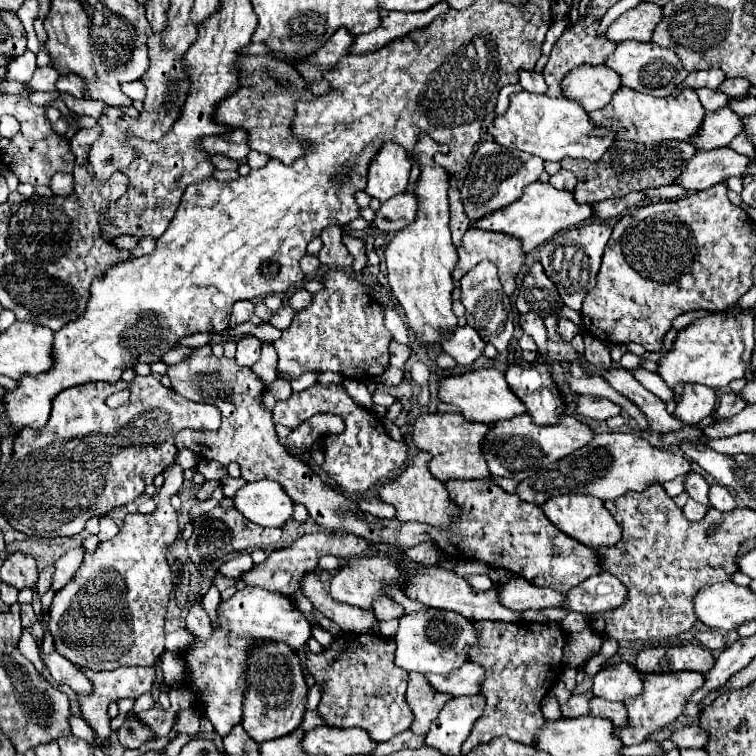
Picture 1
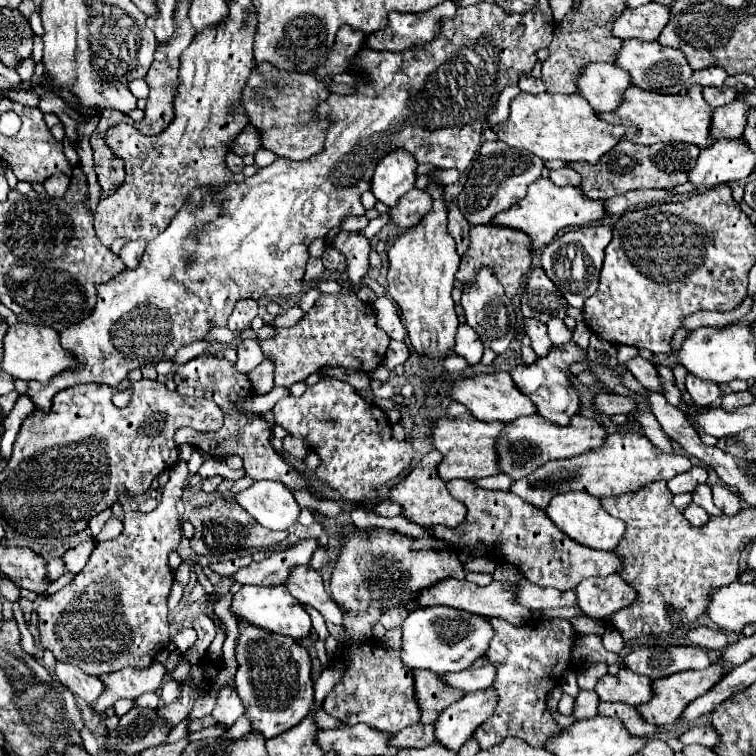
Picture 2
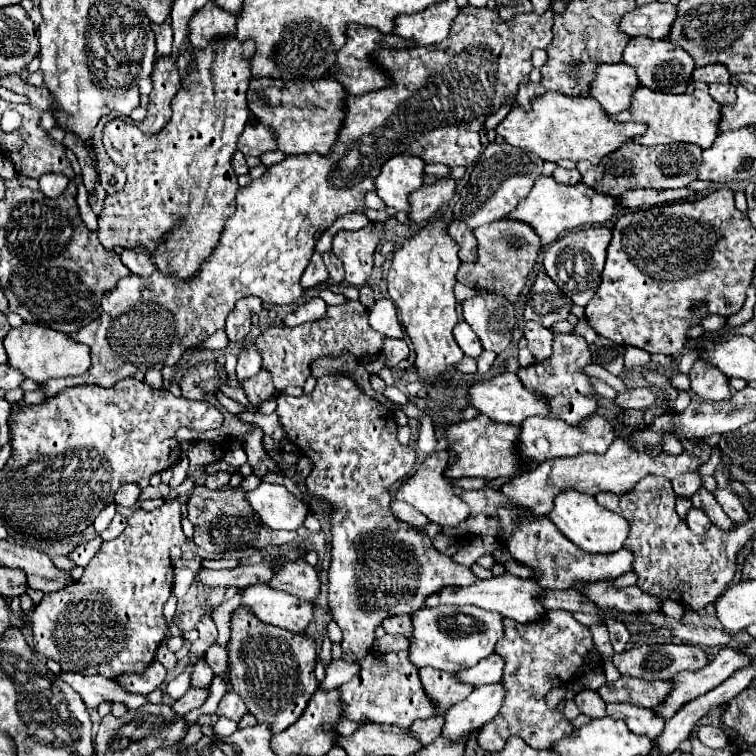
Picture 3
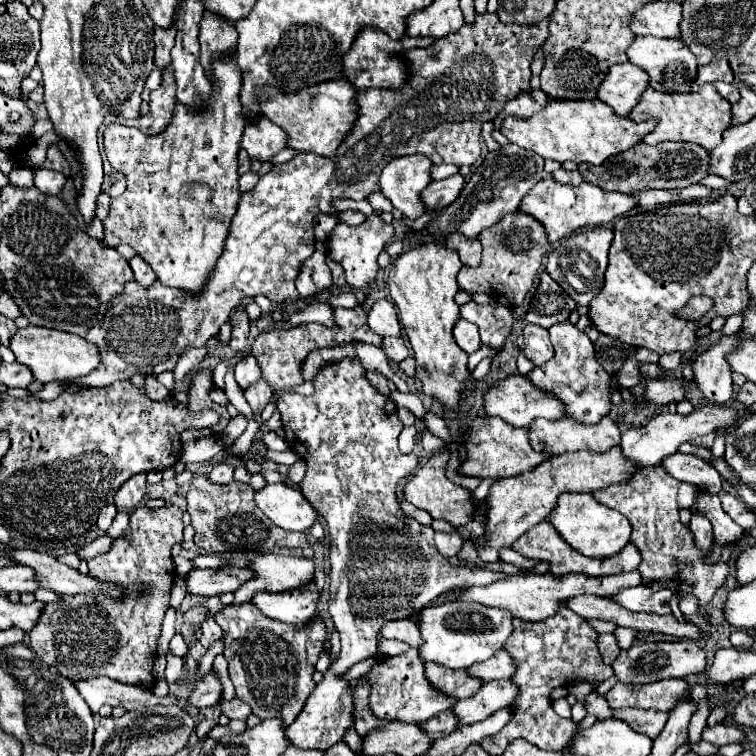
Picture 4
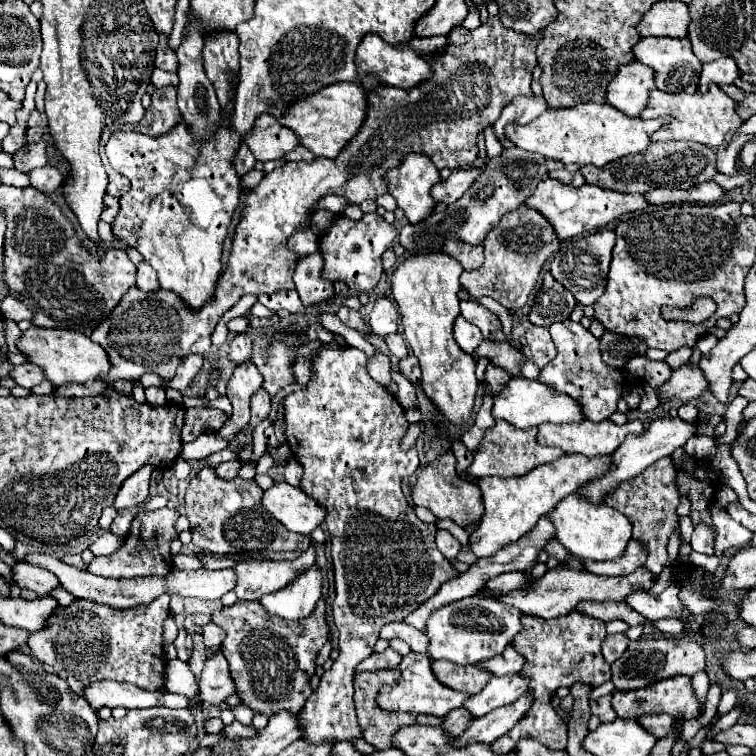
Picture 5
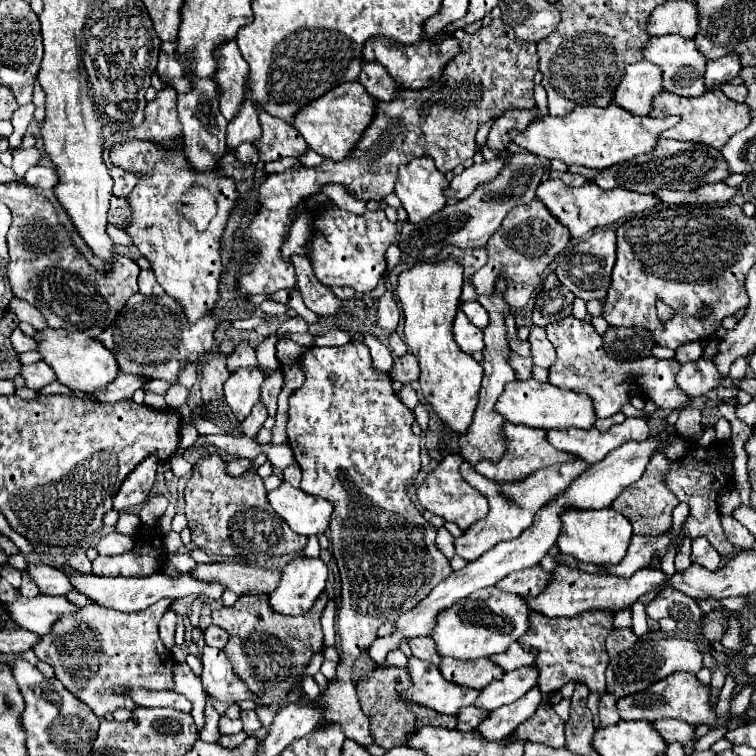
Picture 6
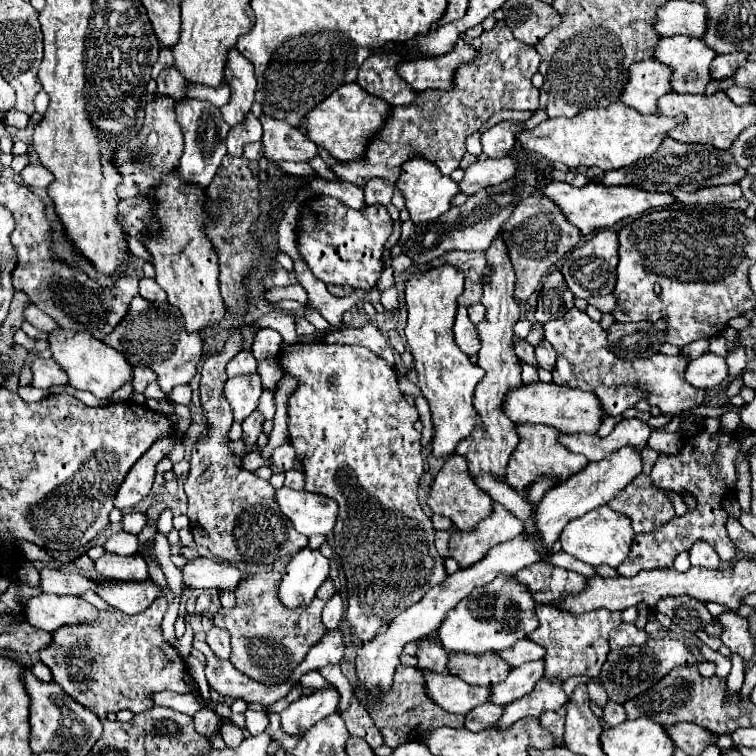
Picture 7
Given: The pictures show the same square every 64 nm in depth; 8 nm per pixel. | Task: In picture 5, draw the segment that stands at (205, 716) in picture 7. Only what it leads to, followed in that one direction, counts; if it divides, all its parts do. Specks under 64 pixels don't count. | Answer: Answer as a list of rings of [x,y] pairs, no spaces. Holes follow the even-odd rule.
[[[178,658],[168,662],[168,668],[166,668],[166,688],[168,688],[168,692],[186,696],[194,704],[192,714],[198,714],[202,710],[198,680],[196,680],[194,672],[190,670],[190,666],[186,662],[182,662]]]

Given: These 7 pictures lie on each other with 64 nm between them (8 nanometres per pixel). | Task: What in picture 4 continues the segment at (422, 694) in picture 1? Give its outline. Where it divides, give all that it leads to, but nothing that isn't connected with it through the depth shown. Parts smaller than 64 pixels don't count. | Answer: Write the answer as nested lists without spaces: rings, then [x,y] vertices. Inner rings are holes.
[[[426,664],[426,678],[434,688],[454,698],[468,698],[482,686],[480,680],[468,676],[468,670],[452,670],[440,664]]]

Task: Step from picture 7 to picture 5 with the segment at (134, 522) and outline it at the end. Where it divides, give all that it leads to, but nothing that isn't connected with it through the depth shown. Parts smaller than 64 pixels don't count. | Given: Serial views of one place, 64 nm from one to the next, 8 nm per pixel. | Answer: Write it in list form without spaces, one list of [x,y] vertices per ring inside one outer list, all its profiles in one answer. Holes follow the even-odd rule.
[[[124,510],[124,512],[118,512],[118,516],[114,518],[114,522],[112,522],[110,530],[112,530],[114,534],[118,534],[118,536],[126,538],[126,536],[128,536],[128,532],[130,532],[130,526],[132,526],[132,520],[134,520],[134,514],[132,514],[130,510]]]

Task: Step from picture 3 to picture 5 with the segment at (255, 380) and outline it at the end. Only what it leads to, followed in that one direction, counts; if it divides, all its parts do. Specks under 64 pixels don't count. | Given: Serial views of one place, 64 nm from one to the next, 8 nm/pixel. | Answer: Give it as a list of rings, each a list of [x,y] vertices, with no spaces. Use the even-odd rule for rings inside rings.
[[[260,388],[254,396],[252,396],[252,418],[250,418],[250,430],[254,430],[268,414],[270,414],[270,398],[268,394]]]

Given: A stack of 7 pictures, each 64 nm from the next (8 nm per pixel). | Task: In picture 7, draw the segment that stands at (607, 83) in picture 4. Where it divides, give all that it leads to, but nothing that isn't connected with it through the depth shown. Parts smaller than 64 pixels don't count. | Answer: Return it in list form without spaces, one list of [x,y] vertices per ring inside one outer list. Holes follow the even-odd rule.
[[[654,58],[632,64],[630,80],[624,86],[622,102],[642,114],[656,114],[660,96],[672,92],[672,70]]]

